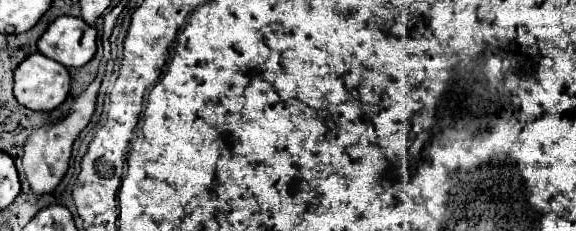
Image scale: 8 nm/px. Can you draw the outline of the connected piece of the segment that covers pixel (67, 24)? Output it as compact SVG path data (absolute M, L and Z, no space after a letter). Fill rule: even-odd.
M60 16L58 20L54 20L50 24L50 28L46 28L46 32L40 36L38 40L38 50L60 62L66 68L80 68L86 62L92 60L94 52L96 52L96 28L88 26L82 18L74 18L74 16Z

